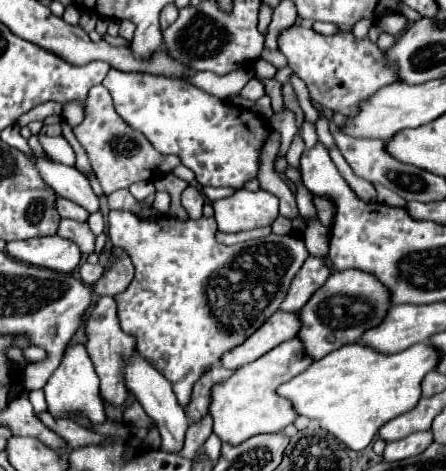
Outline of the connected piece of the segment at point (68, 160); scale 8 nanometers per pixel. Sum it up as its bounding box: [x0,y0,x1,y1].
[38,134,76,166]

